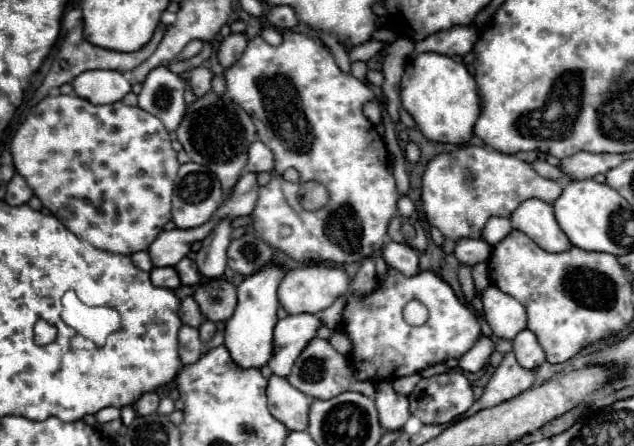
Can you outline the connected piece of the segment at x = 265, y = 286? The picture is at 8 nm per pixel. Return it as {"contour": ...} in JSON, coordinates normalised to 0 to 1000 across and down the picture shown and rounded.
{"contour":[[[420,596],[416,605],[407,605],[404,614],[382,628],[375,641],[375,686],[366,704],[366,713],[356,722],[356,762],[353,776],[363,785],[366,807],[382,825],[413,825],[423,816],[426,798],[432,794],[429,753],[432,731],[438,722],[435,695],[438,695],[438,668],[435,650],[448,623],[445,596]]]}

